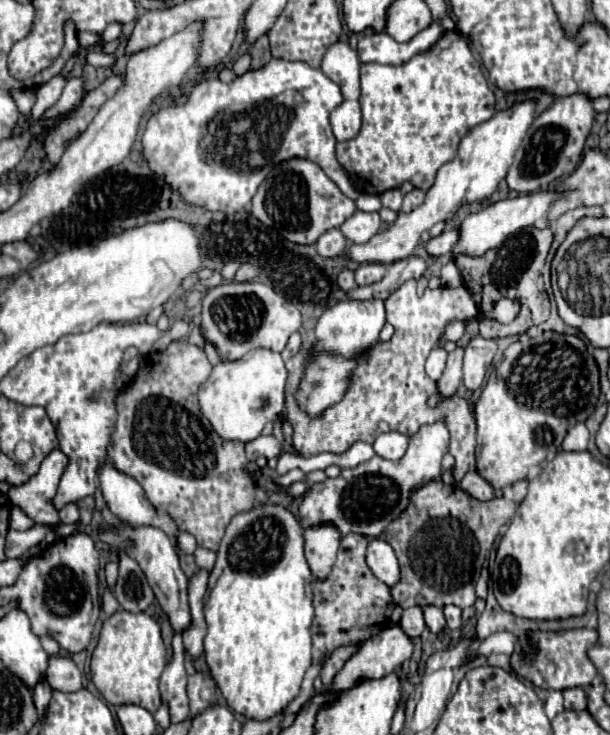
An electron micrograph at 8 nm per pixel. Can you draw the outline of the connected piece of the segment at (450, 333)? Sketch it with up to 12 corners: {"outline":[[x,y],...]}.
{"outline":[[464,320],[450,323],[444,338],[458,342],[465,333]]}

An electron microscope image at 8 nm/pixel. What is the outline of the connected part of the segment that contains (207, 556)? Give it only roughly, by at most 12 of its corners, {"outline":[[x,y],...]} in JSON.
{"outline":[[196,548],[198,568],[212,570],[216,554],[208,548]]}

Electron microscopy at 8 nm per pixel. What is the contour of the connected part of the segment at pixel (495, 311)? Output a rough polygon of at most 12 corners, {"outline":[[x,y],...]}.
{"outline":[[504,298],[494,304],[488,317],[508,322],[518,314],[520,306]]}

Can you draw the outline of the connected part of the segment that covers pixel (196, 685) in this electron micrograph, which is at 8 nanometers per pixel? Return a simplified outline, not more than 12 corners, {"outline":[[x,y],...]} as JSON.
{"outline":[[200,674],[188,678],[188,696],[194,718],[214,704],[212,678]]}

